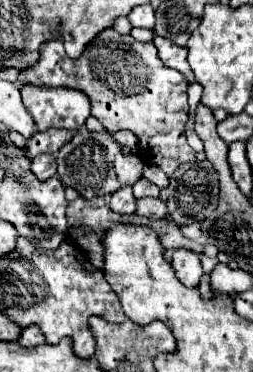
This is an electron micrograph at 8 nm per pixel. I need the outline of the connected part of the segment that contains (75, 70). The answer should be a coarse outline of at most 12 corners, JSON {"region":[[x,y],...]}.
{"region":[[111,31],[71,59],[43,43],[19,81],[87,93],[171,175],[195,159],[187,81],[153,41]]}

